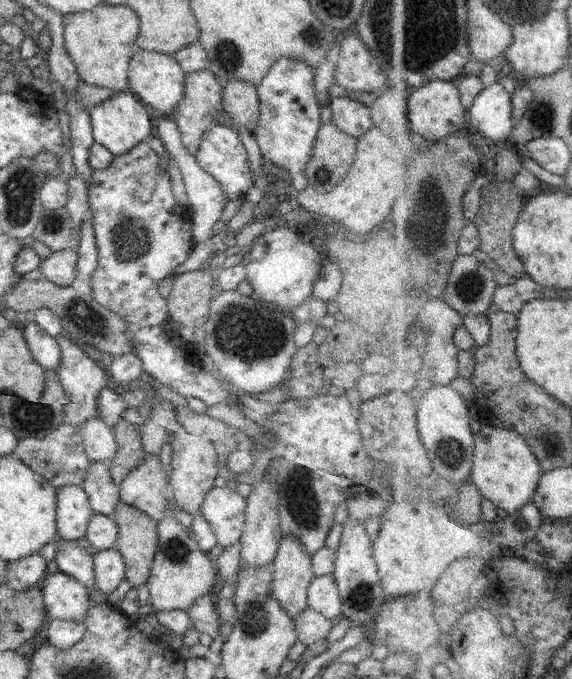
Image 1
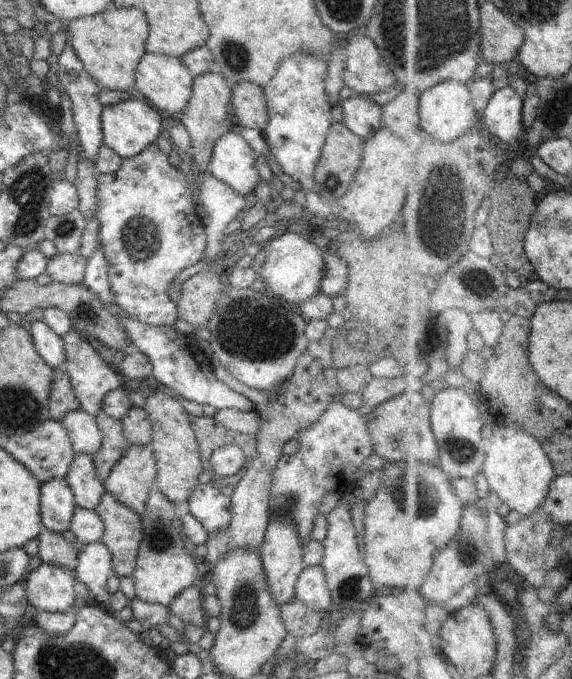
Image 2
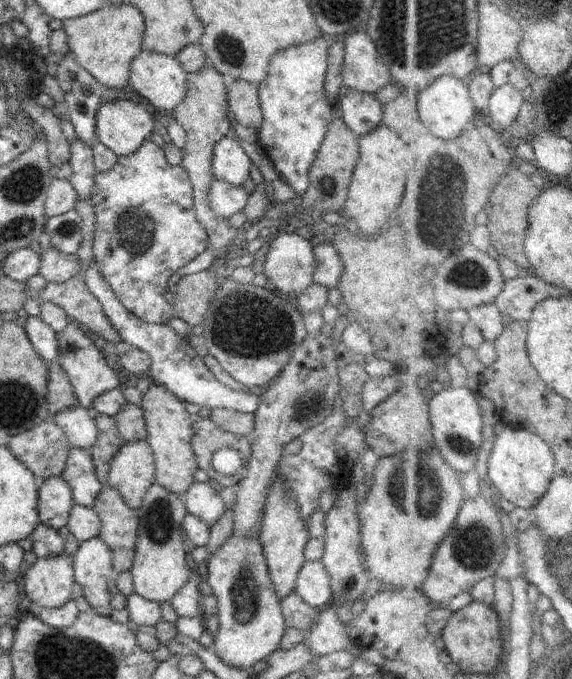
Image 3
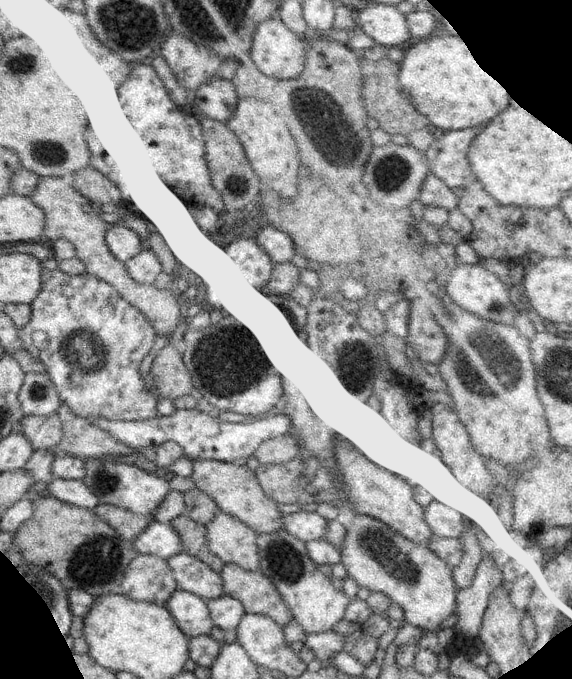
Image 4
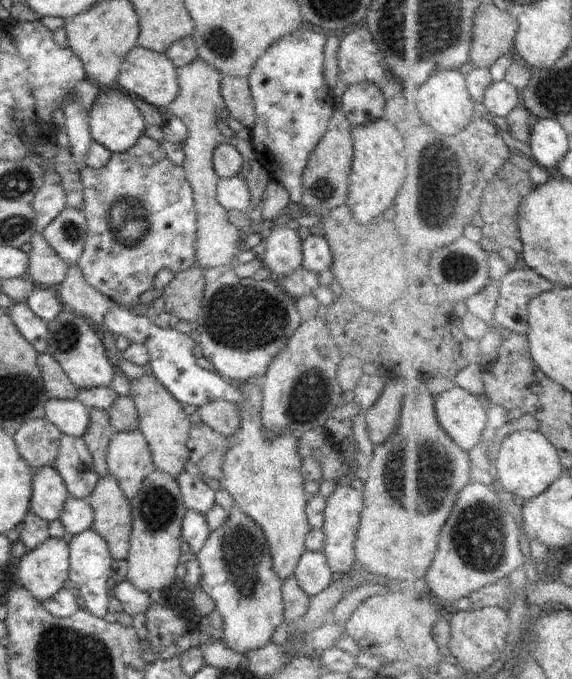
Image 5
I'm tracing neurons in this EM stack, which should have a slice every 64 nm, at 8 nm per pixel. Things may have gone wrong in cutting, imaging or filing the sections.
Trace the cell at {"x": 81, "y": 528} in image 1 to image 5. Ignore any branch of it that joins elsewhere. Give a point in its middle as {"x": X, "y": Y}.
{"x": 49, "y": 496}

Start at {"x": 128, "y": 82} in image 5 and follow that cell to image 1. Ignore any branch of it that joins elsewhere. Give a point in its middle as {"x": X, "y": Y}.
{"x": 156, "y": 79}

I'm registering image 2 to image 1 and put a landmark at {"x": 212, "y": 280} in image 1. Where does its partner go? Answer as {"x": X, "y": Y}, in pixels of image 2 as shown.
{"x": 224, "y": 283}

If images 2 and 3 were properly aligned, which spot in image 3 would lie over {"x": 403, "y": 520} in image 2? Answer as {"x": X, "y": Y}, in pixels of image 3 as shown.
{"x": 403, "y": 520}

